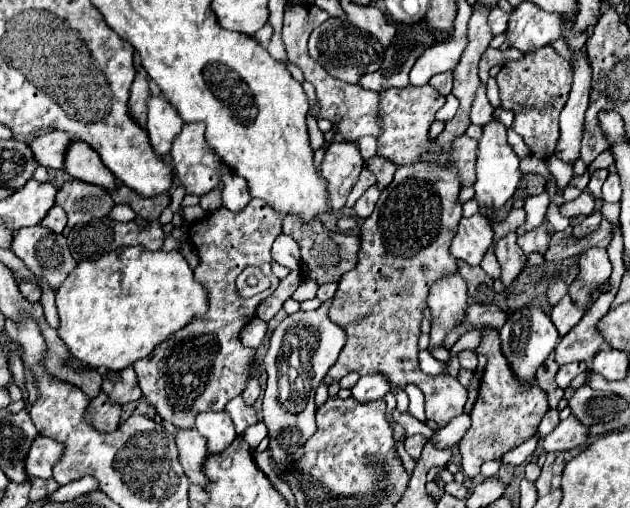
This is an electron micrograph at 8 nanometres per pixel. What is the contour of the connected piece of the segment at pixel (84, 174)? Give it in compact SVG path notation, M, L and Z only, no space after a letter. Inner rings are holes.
M73 140L71 148L67 148L65 170L77 180L99 184L109 192L117 186L115 176L107 166L103 166L103 162L99 160L99 154L91 150L89 144L83 144L81 140Z

